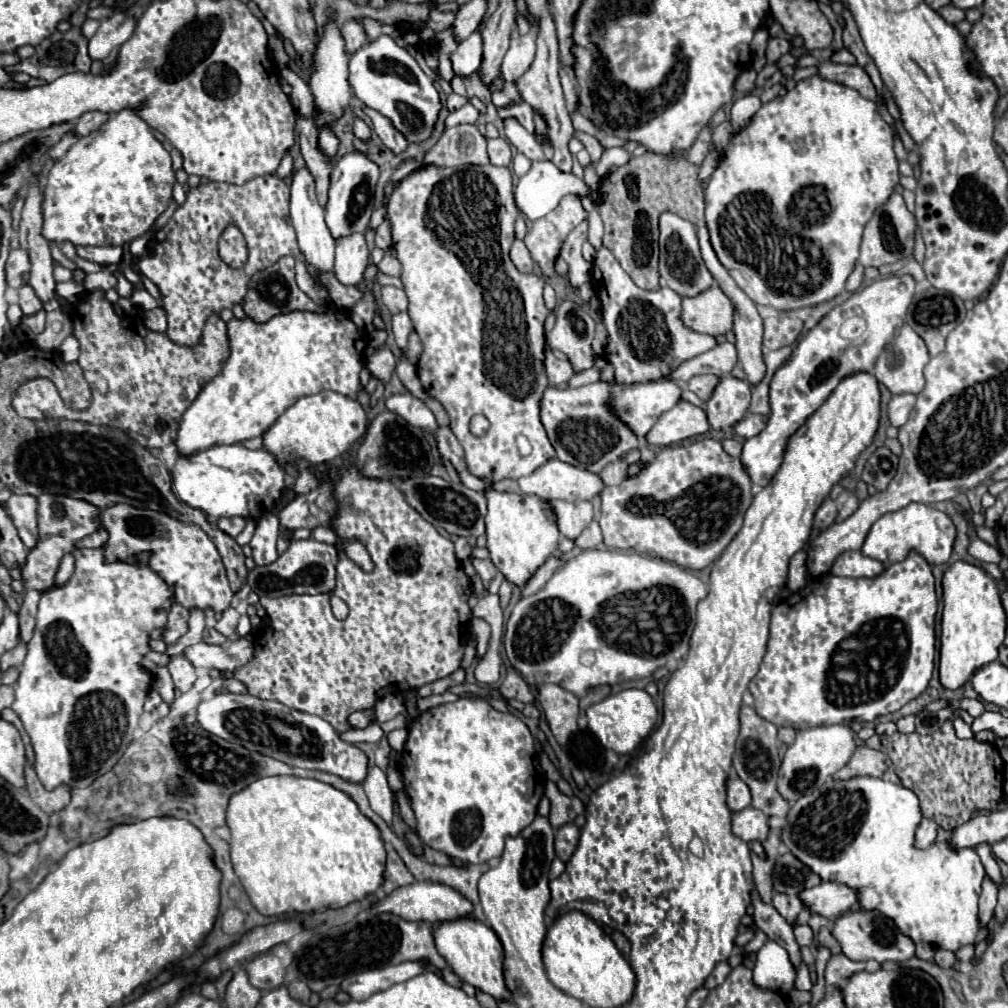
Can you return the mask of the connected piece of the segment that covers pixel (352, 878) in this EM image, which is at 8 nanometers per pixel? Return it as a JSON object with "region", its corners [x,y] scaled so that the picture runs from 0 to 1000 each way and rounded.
{"region":[[[265,770],[249,776],[241,784],[229,790],[225,800],[225,819],[229,821],[229,855],[233,861],[233,867],[237,869],[249,897],[263,909],[279,909],[285,905],[313,905],[322,901],[336,901],[352,893],[360,893],[362,889],[370,887],[380,877],[380,861],[382,861],[382,839],[378,833],[378,827],[368,813],[364,813],[354,798],[338,784],[330,782],[328,778],[316,776],[313,772],[295,772],[295,770]]]}

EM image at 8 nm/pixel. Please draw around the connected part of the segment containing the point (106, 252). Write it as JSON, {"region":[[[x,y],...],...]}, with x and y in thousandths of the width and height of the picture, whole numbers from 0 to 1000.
{"region":[[[76,246],[76,254],[96,262],[120,262],[122,246]]]}

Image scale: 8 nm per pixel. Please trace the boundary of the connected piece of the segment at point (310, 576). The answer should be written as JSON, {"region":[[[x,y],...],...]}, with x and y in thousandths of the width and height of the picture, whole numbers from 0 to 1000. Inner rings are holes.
{"region":[[[311,534],[307,536],[293,536],[287,540],[287,544],[273,556],[273,560],[267,562],[253,562],[247,571],[245,579],[251,583],[255,591],[289,591],[289,589],[322,589],[332,583],[332,562],[336,558],[336,550],[332,542],[314,538]]]}

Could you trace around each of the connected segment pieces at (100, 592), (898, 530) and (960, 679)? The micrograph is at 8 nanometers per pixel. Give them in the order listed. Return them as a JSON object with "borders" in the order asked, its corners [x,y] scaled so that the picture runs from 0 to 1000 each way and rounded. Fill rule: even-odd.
{"borders":[[[[100,544],[74,546],[74,554],[74,567],[68,577],[41,591],[35,629],[27,639],[27,651],[21,661],[21,671],[15,677],[15,696],[11,700],[31,732],[35,766],[39,764],[37,770],[47,784],[59,778],[86,782],[122,750],[132,734],[144,690],[150,683],[150,669],[138,661],[138,655],[148,647],[150,625],[164,621],[166,607],[172,599],[166,579],[146,563],[146,550],[140,552],[136,562],[122,558],[104,560]]],[[[904,498],[902,502],[898,502],[890,508],[876,510],[864,522],[864,526],[854,542],[854,548],[880,562],[880,560],[886,560],[888,556],[896,556],[896,552],[900,552],[900,548],[904,548],[904,544],[908,544],[910,548],[916,548],[916,552],[920,552],[920,556],[924,560],[936,560],[943,552],[945,538],[947,538],[947,522],[939,510],[936,510],[930,504],[924,504],[920,500]]],[[[947,558],[938,565],[936,571],[936,613],[934,613],[934,645],[932,645],[932,677],[939,685],[949,685],[963,675],[963,671],[975,663],[977,659],[985,657],[991,651],[991,641],[997,635],[997,605],[993,599],[989,577],[977,569],[975,563]]]]}

